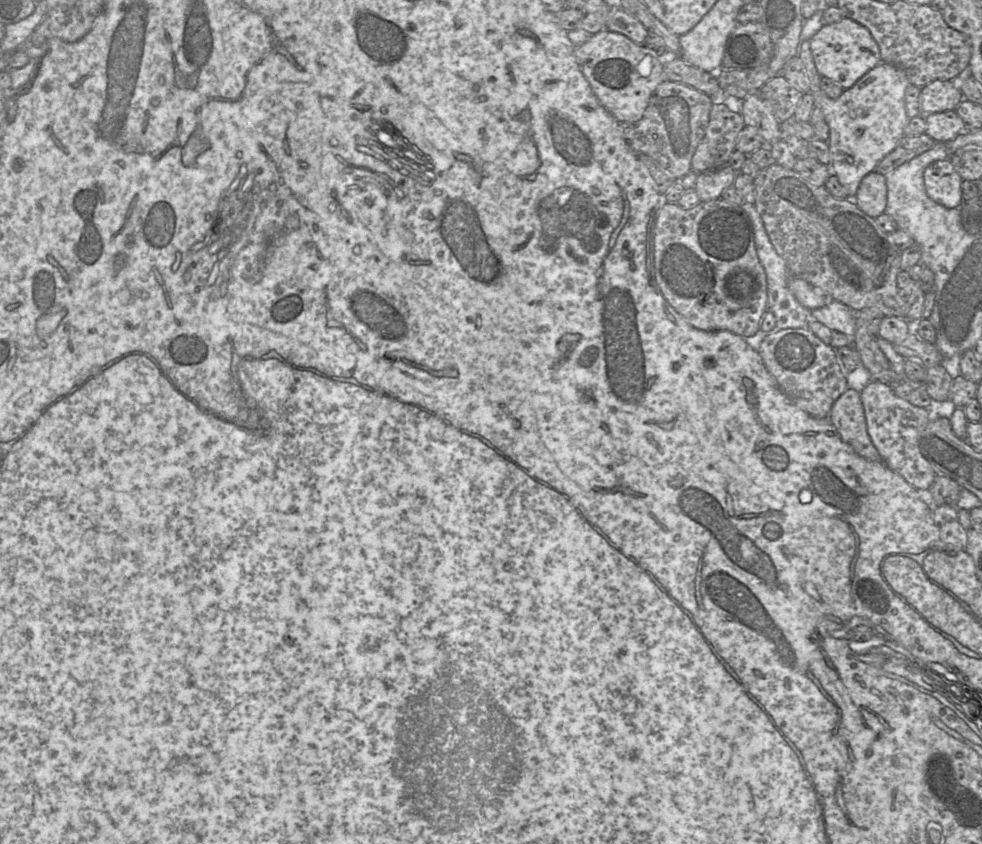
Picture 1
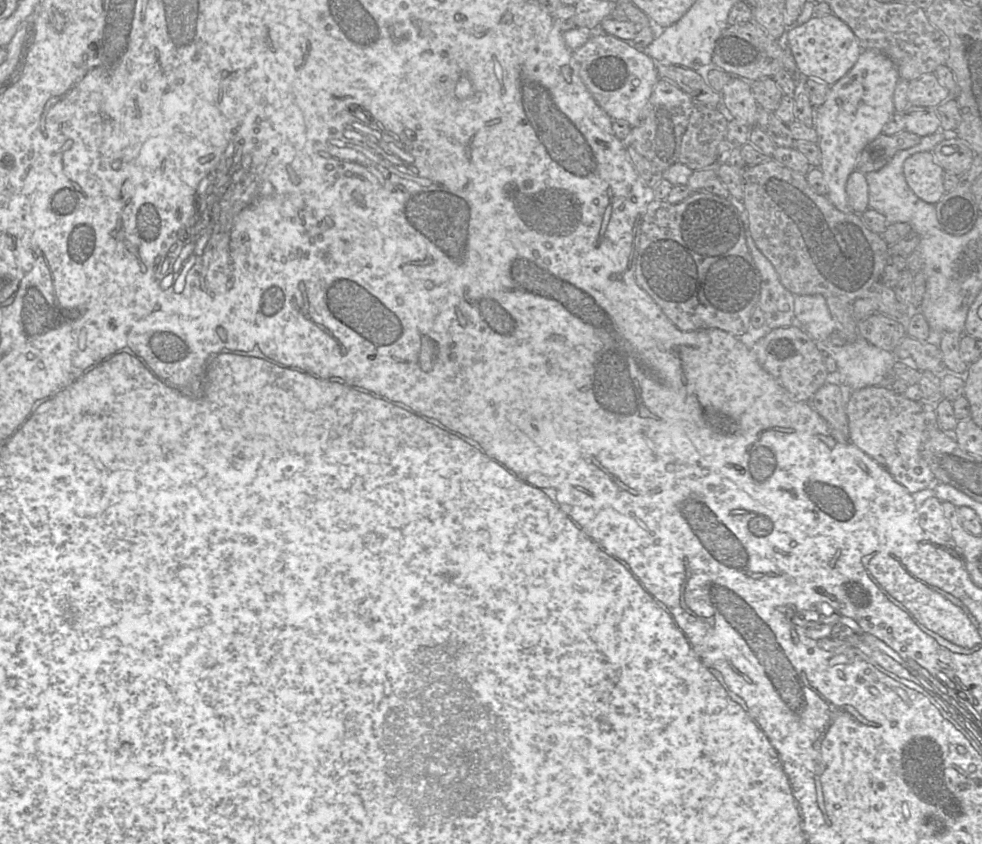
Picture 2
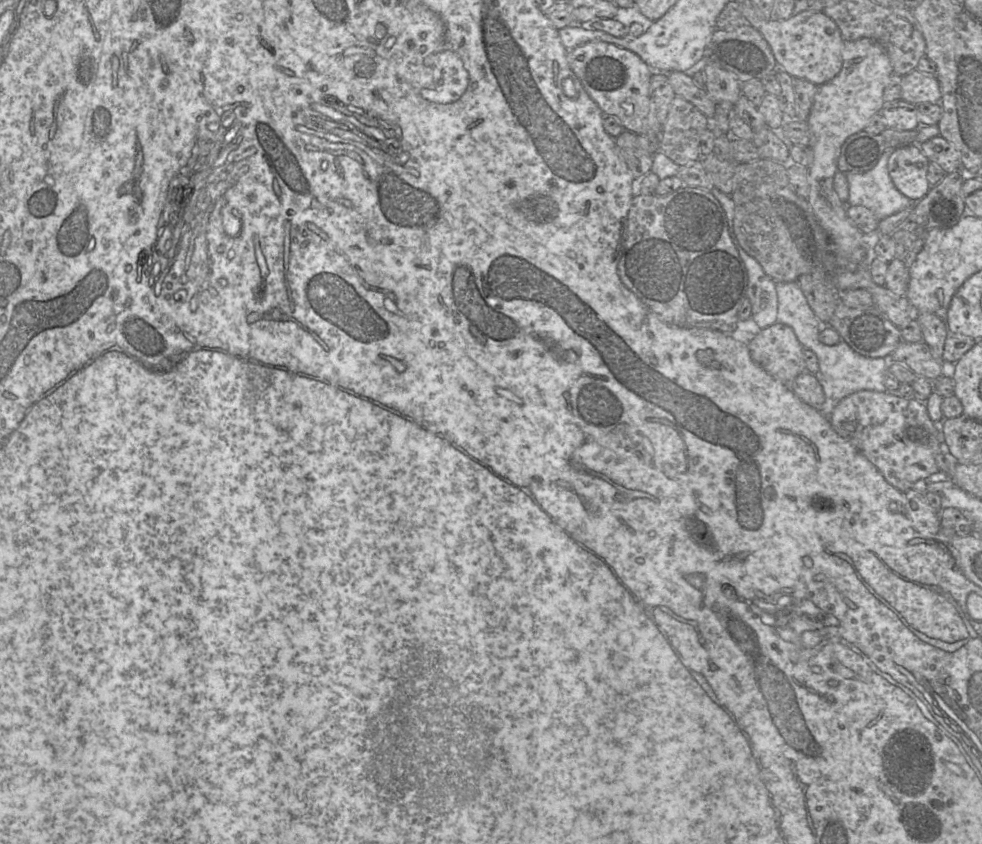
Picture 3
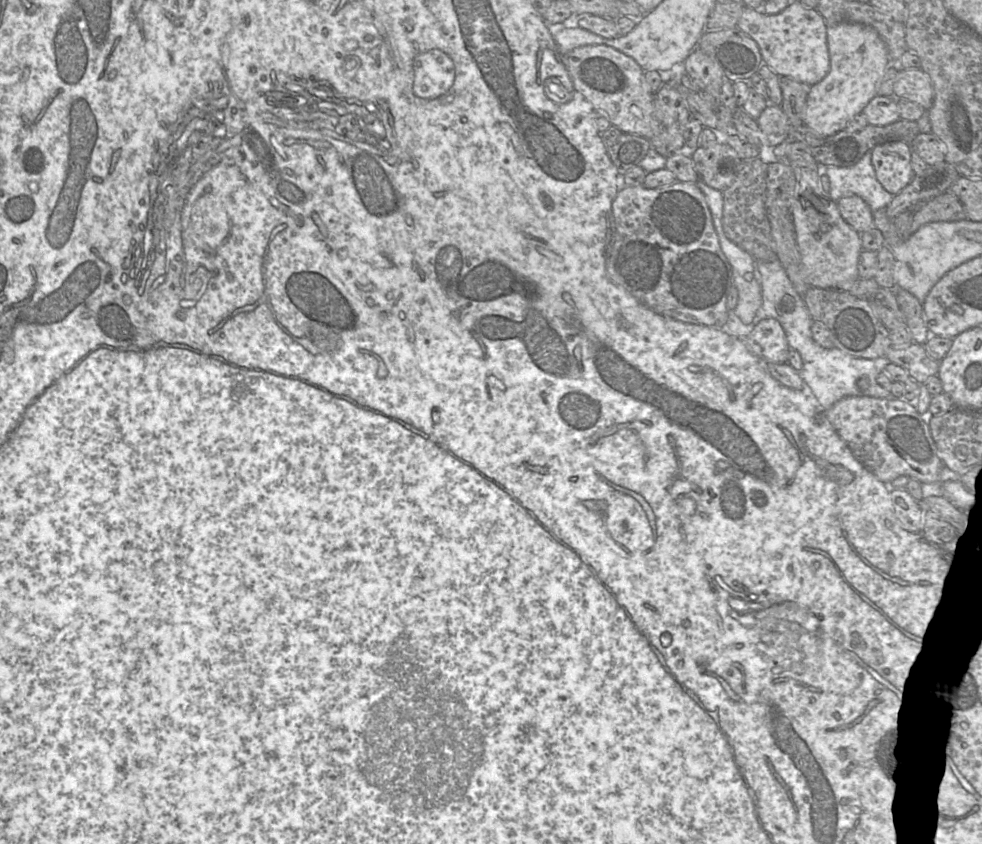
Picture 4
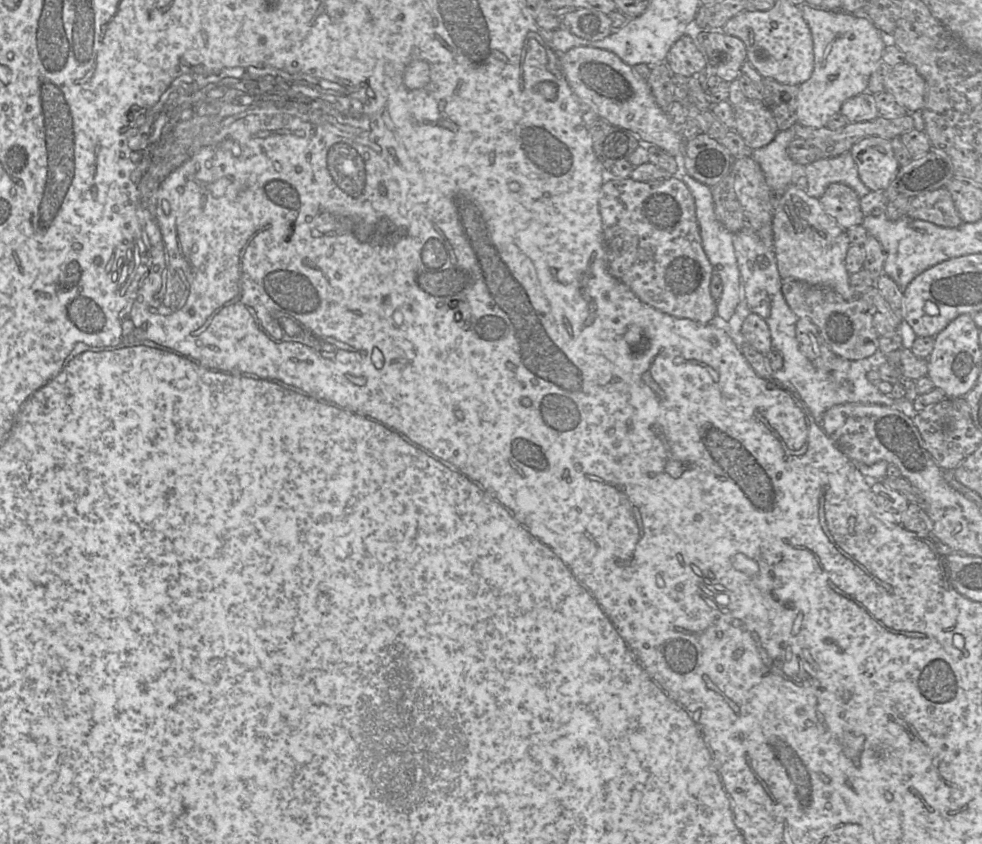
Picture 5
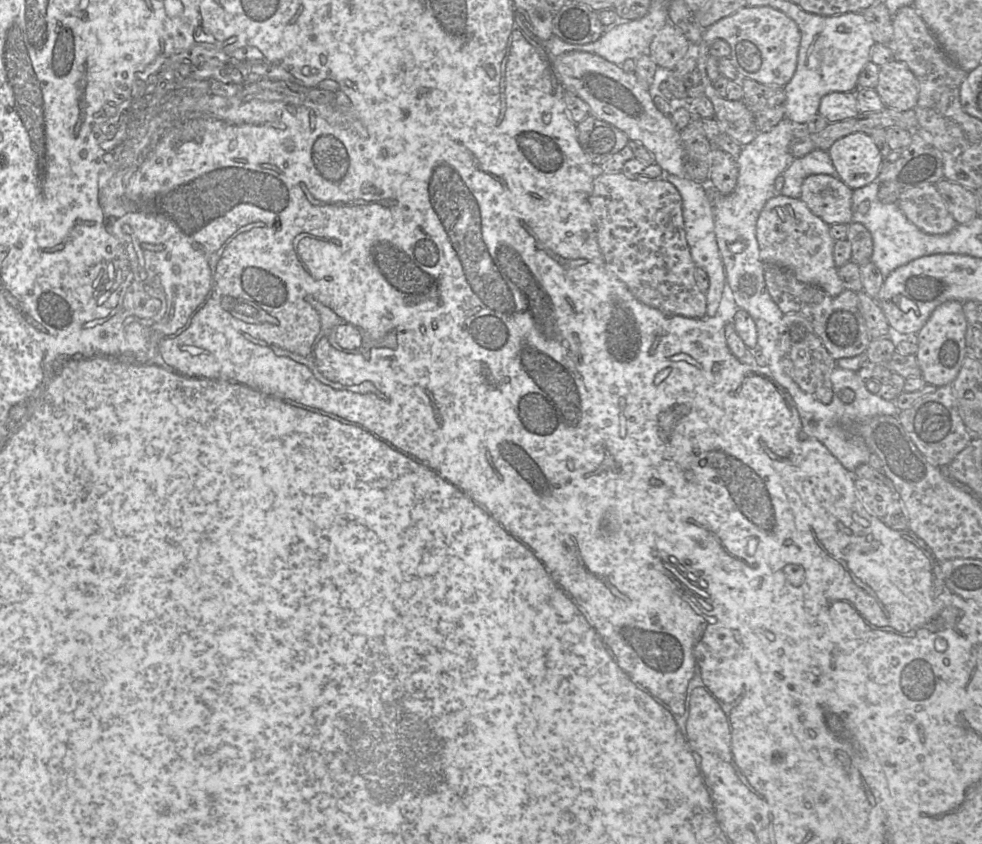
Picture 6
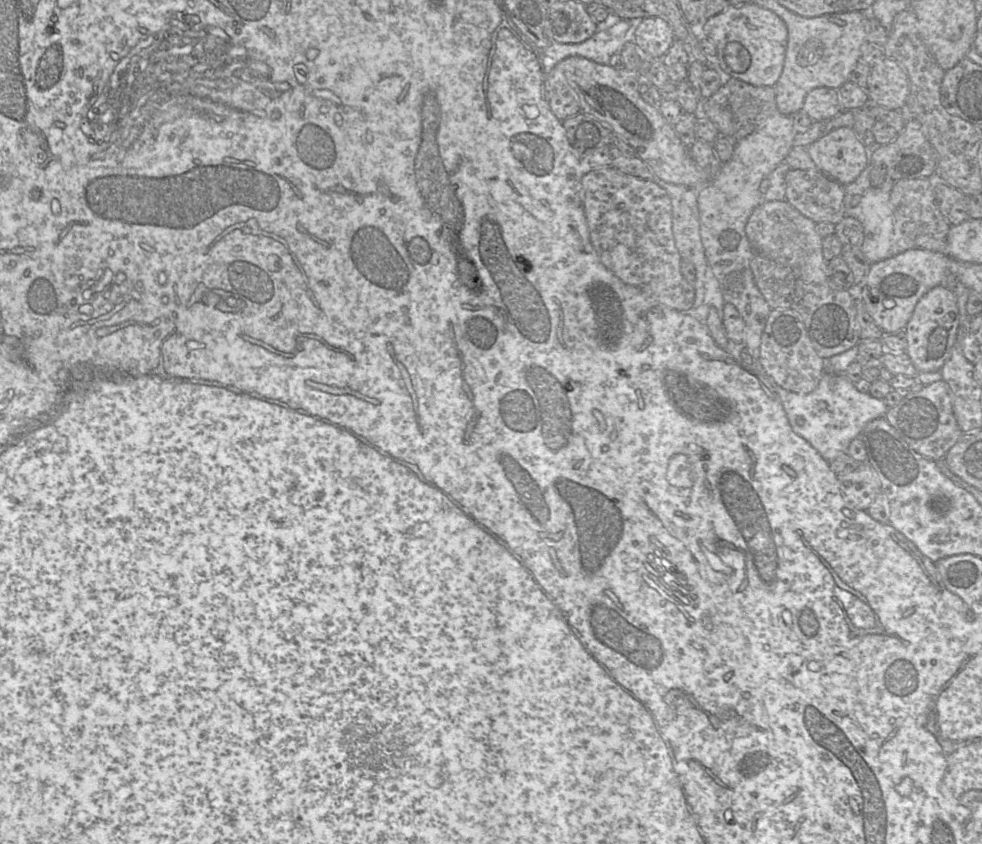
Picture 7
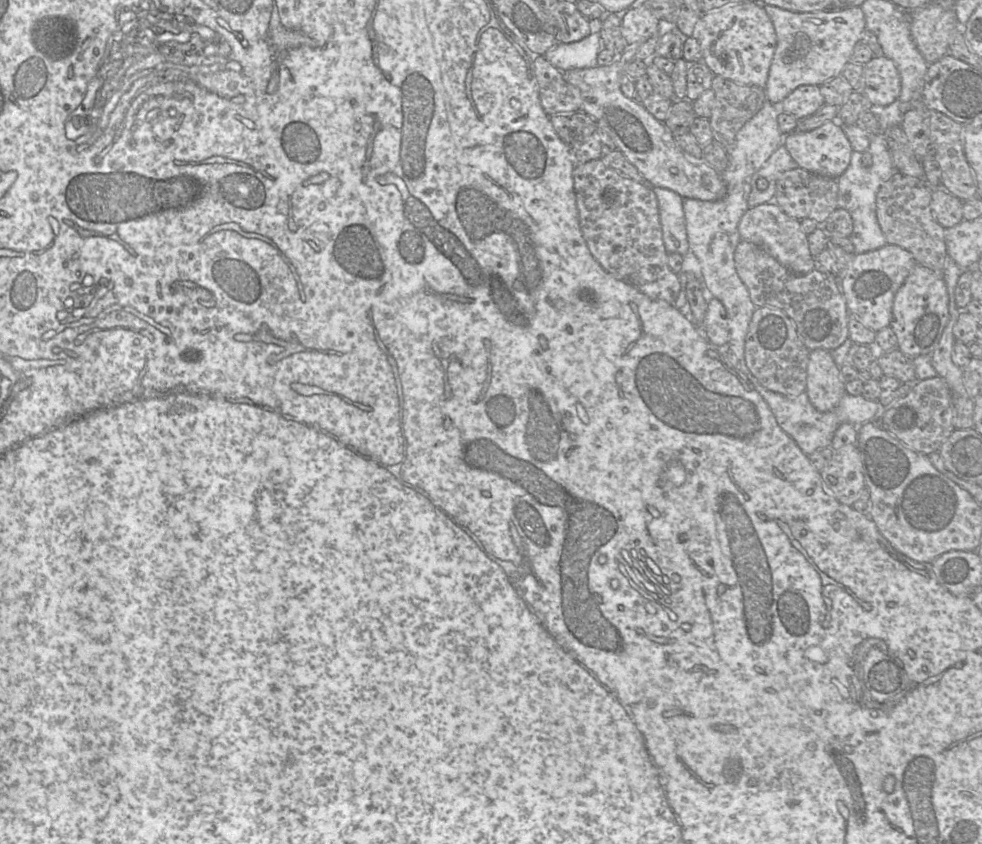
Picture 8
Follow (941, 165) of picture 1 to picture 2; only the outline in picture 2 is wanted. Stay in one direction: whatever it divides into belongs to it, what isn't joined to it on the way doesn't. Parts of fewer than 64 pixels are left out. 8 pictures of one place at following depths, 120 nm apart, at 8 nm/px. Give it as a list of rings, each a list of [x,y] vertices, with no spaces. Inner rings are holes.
[[[918,152],[908,157],[903,173],[911,190],[926,203],[935,205],[945,194],[944,170],[932,152]]]

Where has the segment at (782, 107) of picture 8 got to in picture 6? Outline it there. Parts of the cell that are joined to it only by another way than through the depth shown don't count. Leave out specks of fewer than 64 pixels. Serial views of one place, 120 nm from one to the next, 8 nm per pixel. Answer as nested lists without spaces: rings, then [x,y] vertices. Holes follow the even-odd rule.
[[[854,91],[831,92],[822,97],[818,114],[830,123],[857,117],[857,99]]]

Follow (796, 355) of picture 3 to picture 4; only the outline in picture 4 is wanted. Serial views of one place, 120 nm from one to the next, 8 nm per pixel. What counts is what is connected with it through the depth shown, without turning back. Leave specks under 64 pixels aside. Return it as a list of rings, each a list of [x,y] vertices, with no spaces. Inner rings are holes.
[[[773,318],[758,321],[745,338],[748,350],[768,364],[787,364],[790,352],[785,331]]]

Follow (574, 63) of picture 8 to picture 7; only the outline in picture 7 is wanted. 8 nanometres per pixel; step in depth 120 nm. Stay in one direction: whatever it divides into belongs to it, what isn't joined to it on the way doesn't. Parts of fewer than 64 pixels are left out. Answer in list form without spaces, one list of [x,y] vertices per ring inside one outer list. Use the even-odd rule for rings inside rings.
[[[643,18],[622,19],[607,30],[596,32],[581,43],[554,42],[542,52],[555,63],[570,57],[581,56],[596,63],[607,65],[610,58],[620,53],[624,45],[634,42],[635,31]]]

